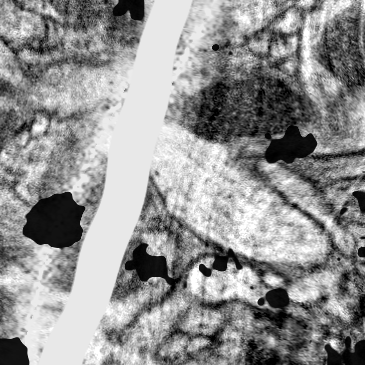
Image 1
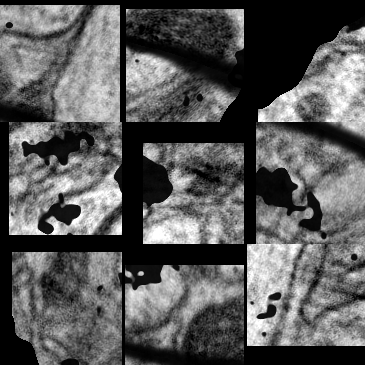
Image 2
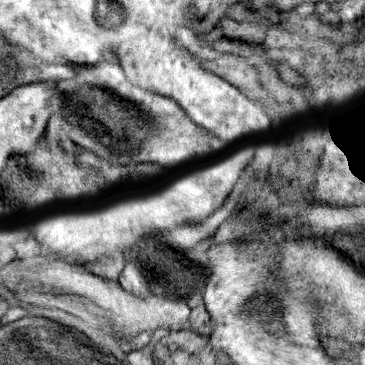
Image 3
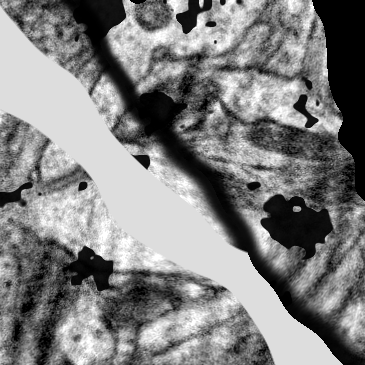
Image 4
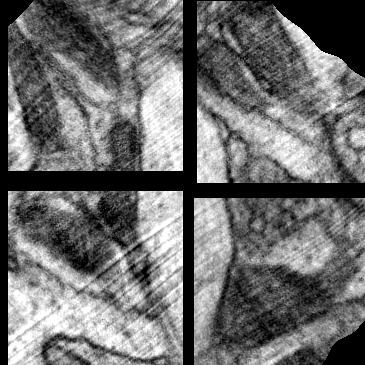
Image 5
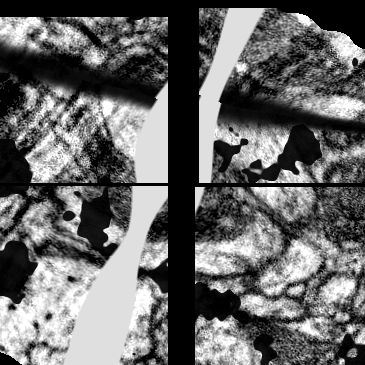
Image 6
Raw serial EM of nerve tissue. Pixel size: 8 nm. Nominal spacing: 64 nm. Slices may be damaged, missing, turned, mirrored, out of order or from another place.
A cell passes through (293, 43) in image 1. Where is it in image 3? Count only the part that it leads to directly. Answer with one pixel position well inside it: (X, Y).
(204, 323)

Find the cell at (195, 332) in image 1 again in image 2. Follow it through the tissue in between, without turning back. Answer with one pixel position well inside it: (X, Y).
(72, 180)

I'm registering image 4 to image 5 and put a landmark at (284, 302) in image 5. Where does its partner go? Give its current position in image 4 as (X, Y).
(42, 305)

